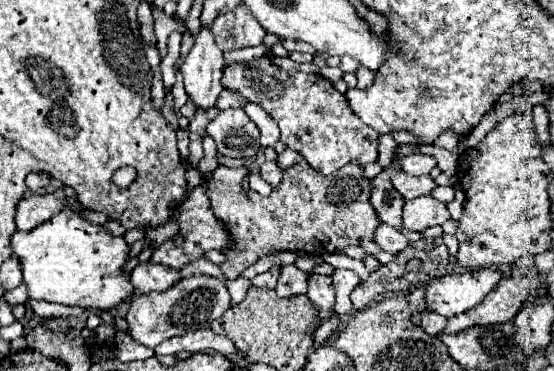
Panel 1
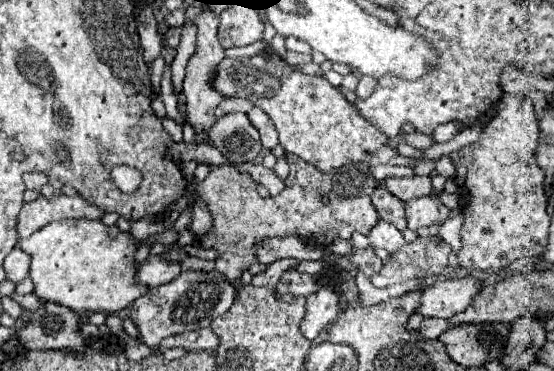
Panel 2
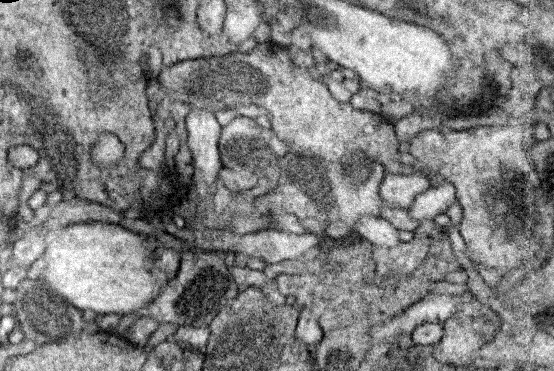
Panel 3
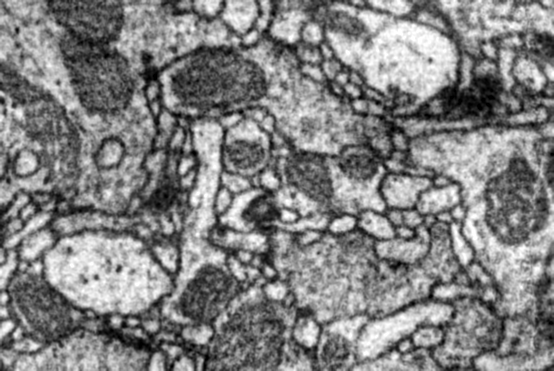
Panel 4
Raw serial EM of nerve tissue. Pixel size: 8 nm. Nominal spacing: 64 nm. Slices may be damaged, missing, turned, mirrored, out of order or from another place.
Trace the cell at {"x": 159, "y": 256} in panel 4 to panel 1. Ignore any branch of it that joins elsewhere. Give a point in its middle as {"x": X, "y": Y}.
{"x": 148, "y": 277}

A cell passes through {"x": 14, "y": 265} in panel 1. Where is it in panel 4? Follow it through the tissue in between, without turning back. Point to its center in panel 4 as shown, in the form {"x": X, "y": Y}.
{"x": 30, "y": 250}

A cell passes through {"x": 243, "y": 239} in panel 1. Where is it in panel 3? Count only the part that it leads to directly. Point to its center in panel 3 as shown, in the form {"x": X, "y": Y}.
{"x": 345, "y": 191}

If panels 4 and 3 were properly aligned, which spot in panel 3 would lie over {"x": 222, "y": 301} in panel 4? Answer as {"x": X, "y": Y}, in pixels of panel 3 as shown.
{"x": 221, "y": 301}

